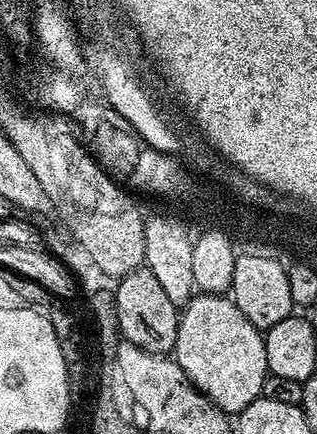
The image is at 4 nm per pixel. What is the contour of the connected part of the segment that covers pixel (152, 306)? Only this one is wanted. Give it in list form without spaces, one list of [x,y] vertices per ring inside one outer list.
[[[145,266],[138,268],[118,277],[116,284],[119,285],[114,285],[113,291],[116,298],[120,337],[126,343],[158,356],[174,353],[181,312],[165,295],[165,289],[162,288],[161,282],[157,282],[153,270]]]

